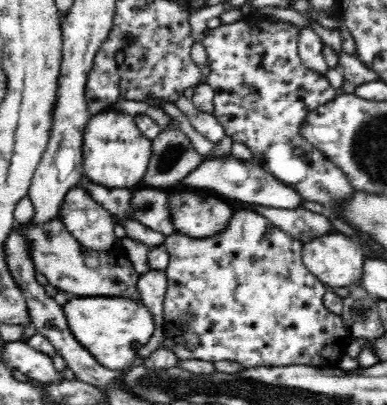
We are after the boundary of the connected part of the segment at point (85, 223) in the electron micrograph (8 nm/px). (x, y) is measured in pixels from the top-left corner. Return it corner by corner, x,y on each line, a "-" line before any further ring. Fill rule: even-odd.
79,184
65,195
60,217
67,231
83,246
93,251
105,251
117,243
113,232
113,215
99,205

